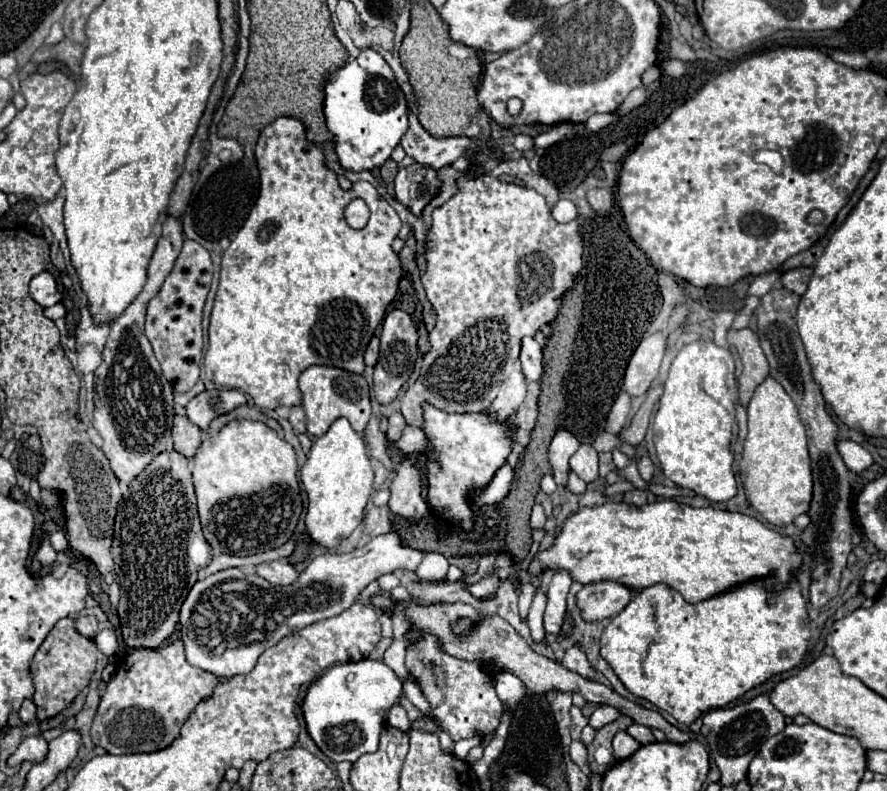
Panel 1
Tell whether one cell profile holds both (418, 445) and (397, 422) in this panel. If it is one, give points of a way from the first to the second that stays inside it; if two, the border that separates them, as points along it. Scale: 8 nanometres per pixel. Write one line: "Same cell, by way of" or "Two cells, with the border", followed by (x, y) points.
Two cells, with the border (393, 443), (396, 440), (398, 440), (398, 438), (400, 438), (401, 433), (404, 431), (404, 428), (407, 425)

